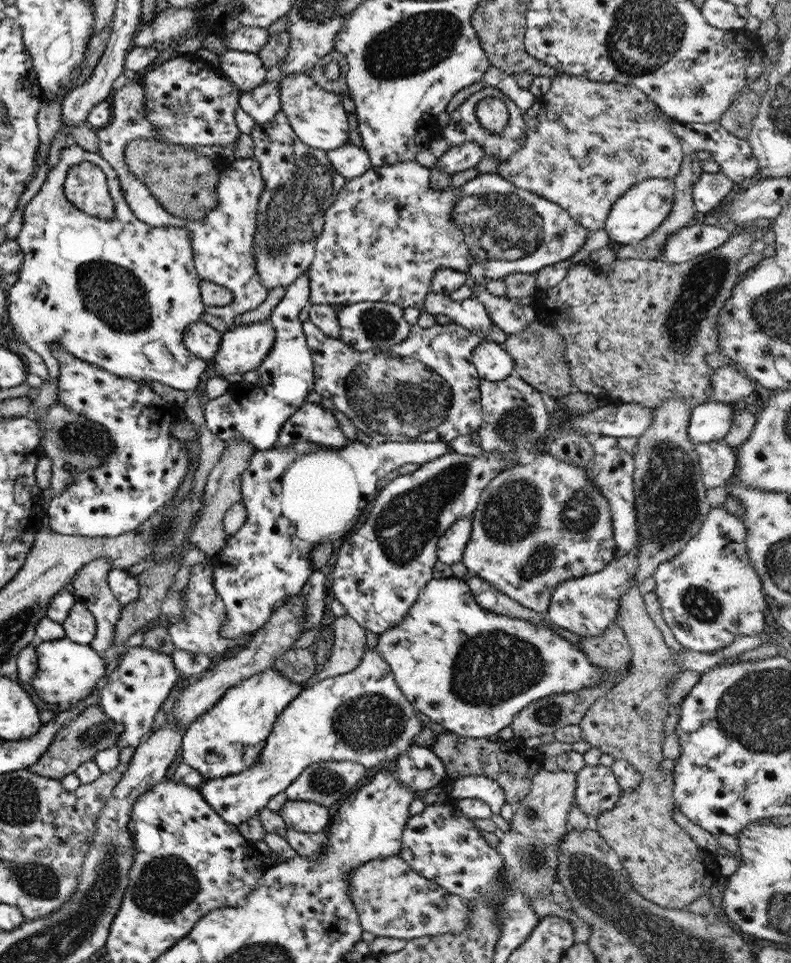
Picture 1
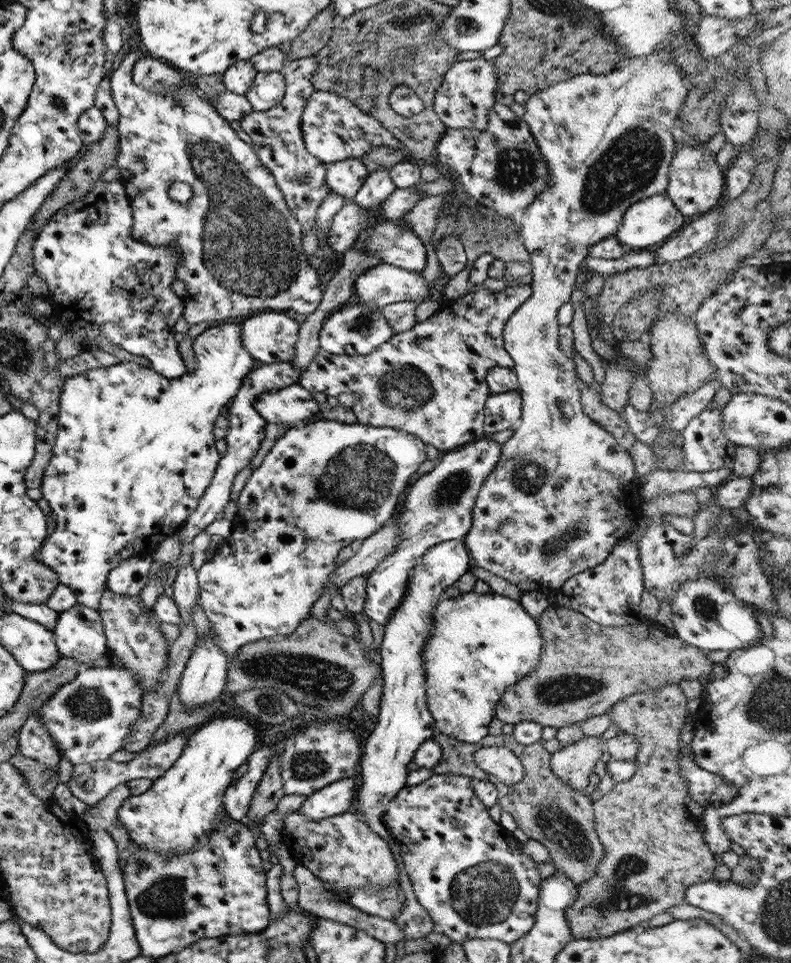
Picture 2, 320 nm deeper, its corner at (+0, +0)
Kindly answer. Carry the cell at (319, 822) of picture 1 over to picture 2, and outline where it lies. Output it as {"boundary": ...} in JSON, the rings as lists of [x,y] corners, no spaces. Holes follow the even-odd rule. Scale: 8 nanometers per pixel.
{"boundary":[[[353,777],[336,780],[306,797],[297,811],[310,821],[343,814],[355,802],[356,789]]]}

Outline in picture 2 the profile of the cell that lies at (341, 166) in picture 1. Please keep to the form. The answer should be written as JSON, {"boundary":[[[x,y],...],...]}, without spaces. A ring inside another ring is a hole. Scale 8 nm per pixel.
{"boundary":[[[349,158],[326,165],[325,183],[331,193],[351,199],[364,184],[367,174],[359,159]]]}

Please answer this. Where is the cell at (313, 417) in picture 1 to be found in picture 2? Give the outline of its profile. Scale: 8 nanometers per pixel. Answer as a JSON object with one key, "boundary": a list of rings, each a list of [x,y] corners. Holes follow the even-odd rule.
{"boundary":[[[299,384],[286,387],[281,388],[281,390],[269,390],[269,392],[263,392],[263,394],[257,396],[257,400],[253,401],[253,404],[254,409],[261,418],[265,419],[267,423],[282,424],[286,430],[306,424],[304,420],[313,416],[315,412],[318,413],[317,420],[323,419],[320,416],[322,406],[314,401],[313,394],[303,389]]]}

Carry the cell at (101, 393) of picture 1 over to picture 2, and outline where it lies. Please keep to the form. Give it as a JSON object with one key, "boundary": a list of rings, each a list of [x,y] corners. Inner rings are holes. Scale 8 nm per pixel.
{"boundary":[[[223,323],[216,327],[208,327],[192,340],[192,349],[197,368],[182,374],[177,378],[165,378],[154,370],[139,364],[136,359],[126,363],[117,363],[108,367],[89,369],[79,374],[73,374],[64,380],[63,389],[59,393],[59,412],[57,428],[51,447],[51,456],[46,462],[40,484],[43,500],[46,500],[52,514],[55,516],[56,525],[52,533],[43,539],[42,545],[34,554],[34,560],[48,566],[58,578],[75,595],[76,603],[89,609],[96,609],[99,596],[103,593],[107,573],[119,562],[132,556],[152,554],[153,550],[165,538],[172,538],[181,528],[187,517],[195,510],[205,488],[210,483],[215,472],[220,455],[215,449],[215,437],[212,426],[219,416],[221,408],[235,397],[243,377],[257,366],[257,362],[247,354],[242,347],[240,337],[241,324]]]}

